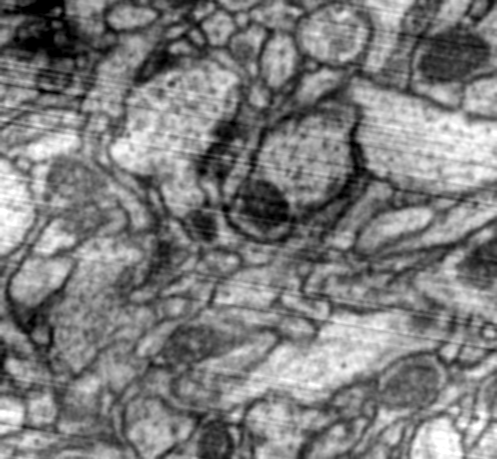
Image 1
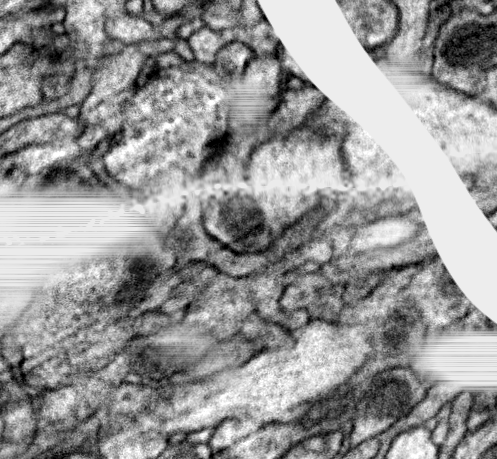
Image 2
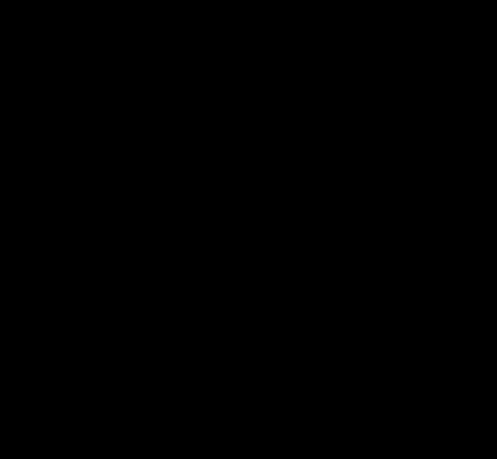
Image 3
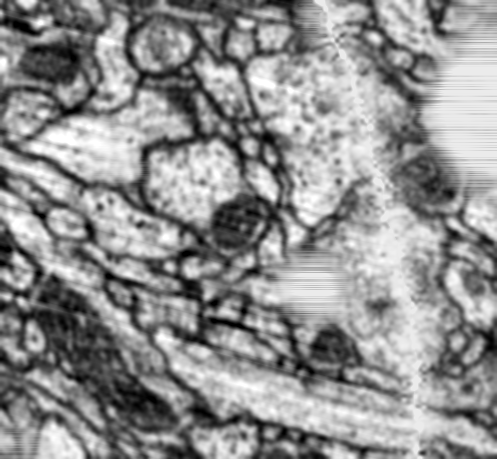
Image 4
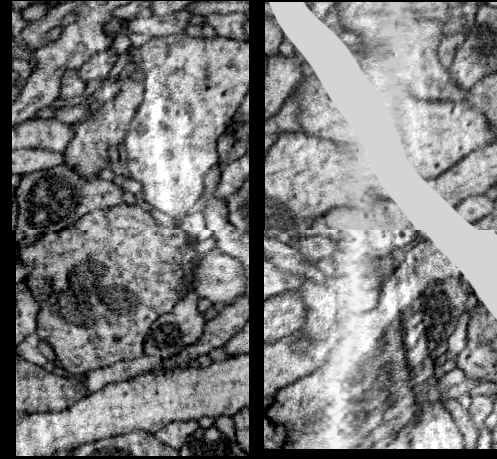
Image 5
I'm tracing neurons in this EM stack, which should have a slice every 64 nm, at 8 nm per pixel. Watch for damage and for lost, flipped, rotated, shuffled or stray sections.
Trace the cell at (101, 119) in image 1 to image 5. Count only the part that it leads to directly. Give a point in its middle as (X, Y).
(49, 201)

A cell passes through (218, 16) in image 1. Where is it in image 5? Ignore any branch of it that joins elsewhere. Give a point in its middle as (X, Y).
(231, 26)

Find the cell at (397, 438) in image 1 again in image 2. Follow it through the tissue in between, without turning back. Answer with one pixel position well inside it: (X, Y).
(365, 452)

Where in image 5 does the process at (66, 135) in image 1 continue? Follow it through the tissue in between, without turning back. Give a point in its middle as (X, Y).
(24, 162)

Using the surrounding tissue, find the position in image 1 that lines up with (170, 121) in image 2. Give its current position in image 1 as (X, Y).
(177, 110)

